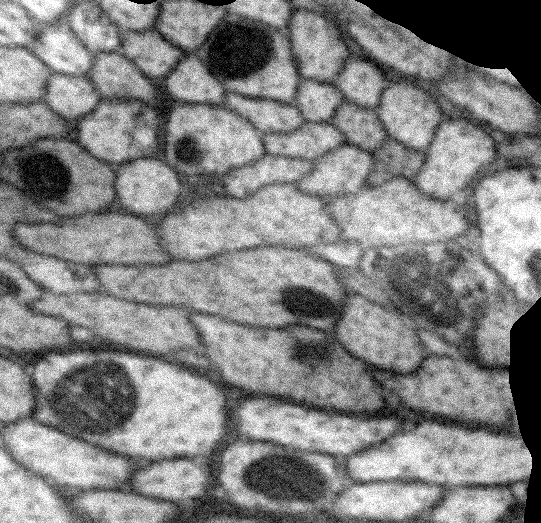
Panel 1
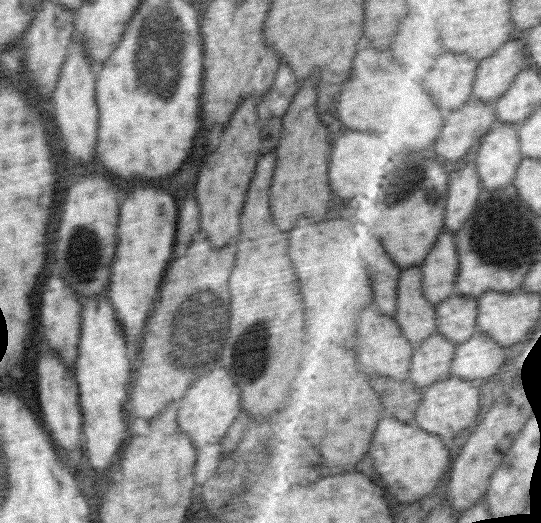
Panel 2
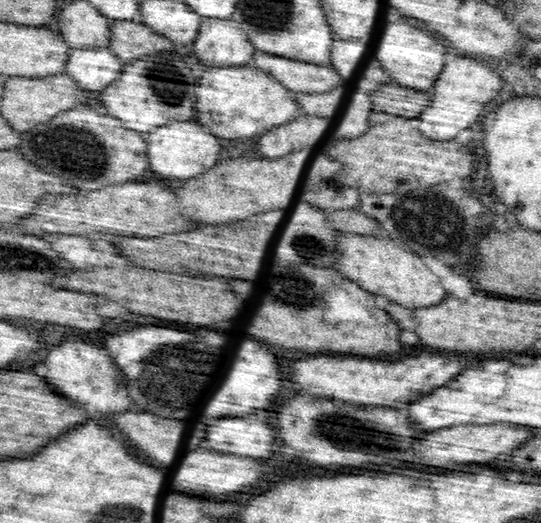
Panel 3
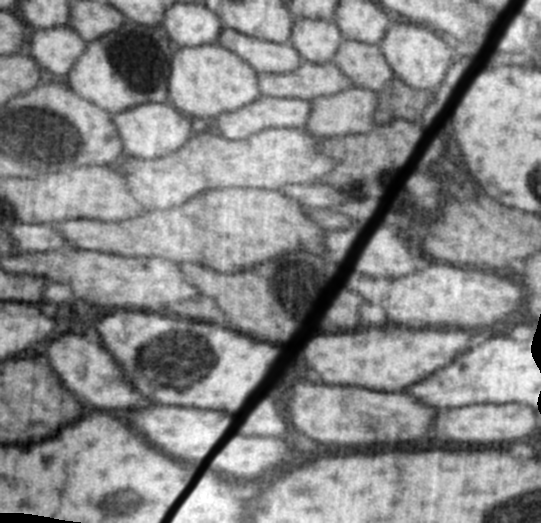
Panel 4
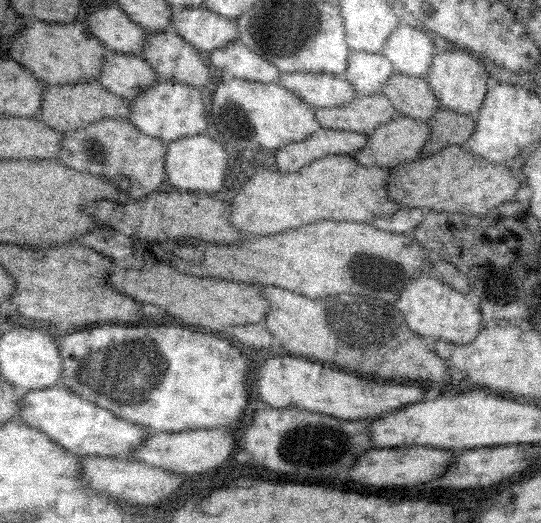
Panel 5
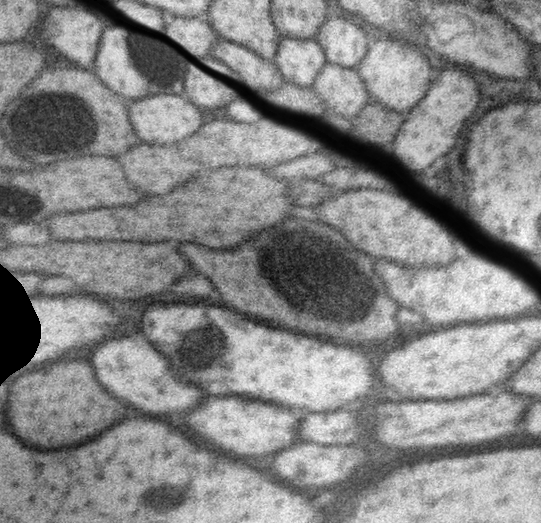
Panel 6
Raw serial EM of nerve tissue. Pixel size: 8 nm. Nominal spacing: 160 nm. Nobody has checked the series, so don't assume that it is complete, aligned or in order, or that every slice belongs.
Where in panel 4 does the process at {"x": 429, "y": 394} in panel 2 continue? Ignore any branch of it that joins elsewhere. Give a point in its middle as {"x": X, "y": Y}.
{"x": 420, "y": 57}

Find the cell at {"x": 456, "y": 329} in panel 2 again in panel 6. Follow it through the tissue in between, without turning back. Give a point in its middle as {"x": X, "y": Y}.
{"x": 298, "y": 62}

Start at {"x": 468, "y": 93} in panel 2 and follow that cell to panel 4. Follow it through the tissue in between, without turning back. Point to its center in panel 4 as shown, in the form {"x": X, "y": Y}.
{"x": 58, "y": 49}

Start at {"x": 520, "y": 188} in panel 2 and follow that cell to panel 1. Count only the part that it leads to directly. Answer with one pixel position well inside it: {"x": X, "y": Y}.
{"x": 188, "y": 23}

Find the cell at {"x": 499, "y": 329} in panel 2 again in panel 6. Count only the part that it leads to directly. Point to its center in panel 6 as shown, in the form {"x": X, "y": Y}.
{"x": 298, "y": 6}

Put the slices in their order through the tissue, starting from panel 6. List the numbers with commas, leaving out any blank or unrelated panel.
6, 4, 3, 1, 5, 2

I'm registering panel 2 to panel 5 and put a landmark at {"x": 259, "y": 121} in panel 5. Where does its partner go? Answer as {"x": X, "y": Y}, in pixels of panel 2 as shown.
{"x": 413, "y": 200}

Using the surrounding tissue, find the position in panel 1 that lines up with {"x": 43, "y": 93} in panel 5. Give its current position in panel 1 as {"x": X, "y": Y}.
{"x": 1, "y": 120}

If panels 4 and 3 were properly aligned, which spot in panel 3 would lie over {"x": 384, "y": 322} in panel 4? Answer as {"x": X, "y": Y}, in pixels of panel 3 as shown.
{"x": 407, "y": 341}

